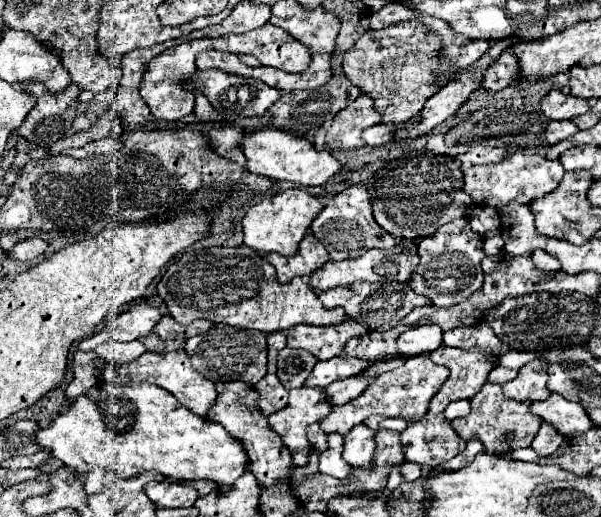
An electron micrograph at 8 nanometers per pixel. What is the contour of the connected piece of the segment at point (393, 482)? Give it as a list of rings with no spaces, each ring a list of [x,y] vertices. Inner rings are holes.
[[[394,467],[392,469],[392,473],[390,473],[390,477],[388,477],[388,483],[386,483],[386,487],[384,487],[384,491],[382,493],[374,493],[374,497],[372,497],[372,493],[368,495],[368,499],[386,499],[398,485],[402,483],[402,477],[400,477],[400,467]]]

